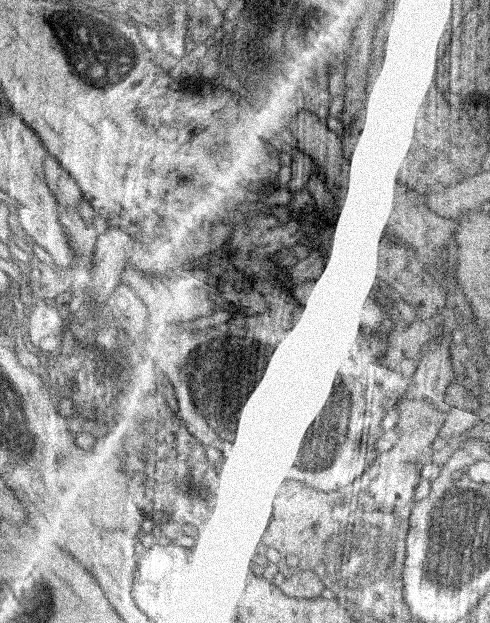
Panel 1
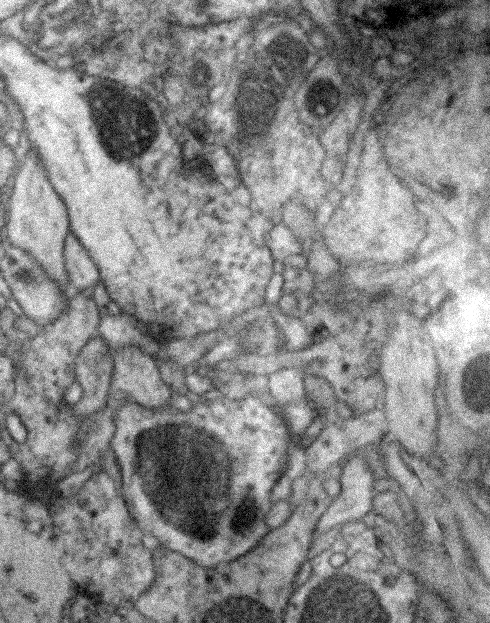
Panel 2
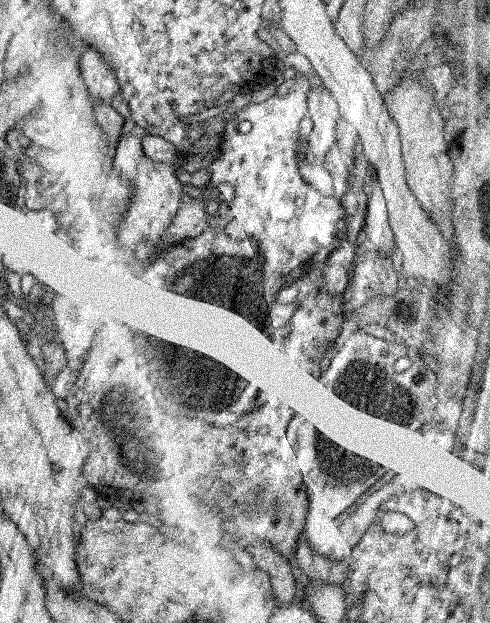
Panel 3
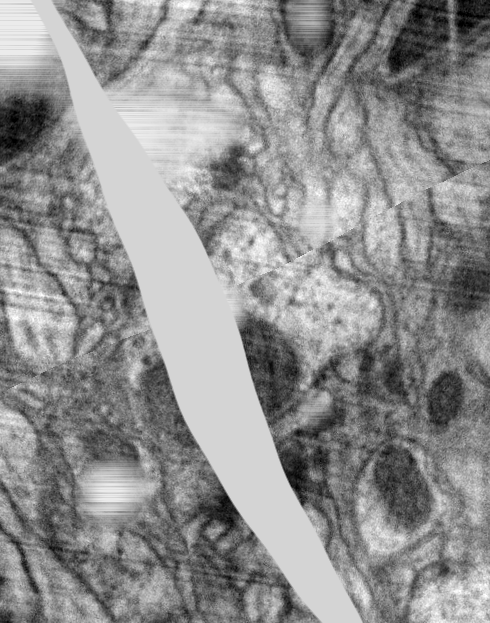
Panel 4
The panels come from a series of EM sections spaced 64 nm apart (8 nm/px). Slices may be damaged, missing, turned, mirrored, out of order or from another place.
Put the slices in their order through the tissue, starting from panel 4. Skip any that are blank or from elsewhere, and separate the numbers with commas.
4, 3, 1, 2

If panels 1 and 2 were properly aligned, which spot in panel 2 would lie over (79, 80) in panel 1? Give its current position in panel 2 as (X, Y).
(106, 152)

